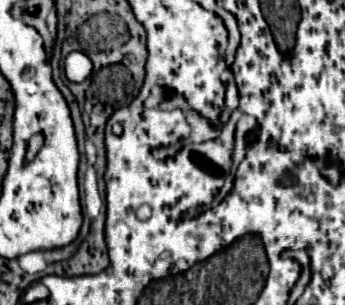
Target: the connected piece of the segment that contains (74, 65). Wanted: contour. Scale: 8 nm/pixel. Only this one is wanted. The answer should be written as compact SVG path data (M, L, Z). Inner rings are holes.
M71 52L65 58L65 76L71 82L83 82L93 70L93 64L89 60L89 56L85 56L83 52Z

